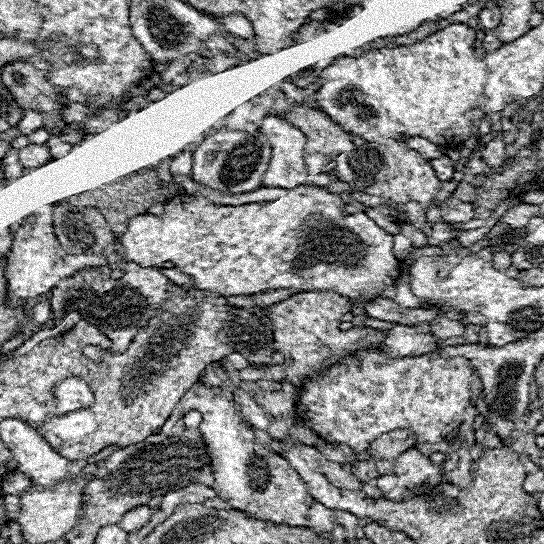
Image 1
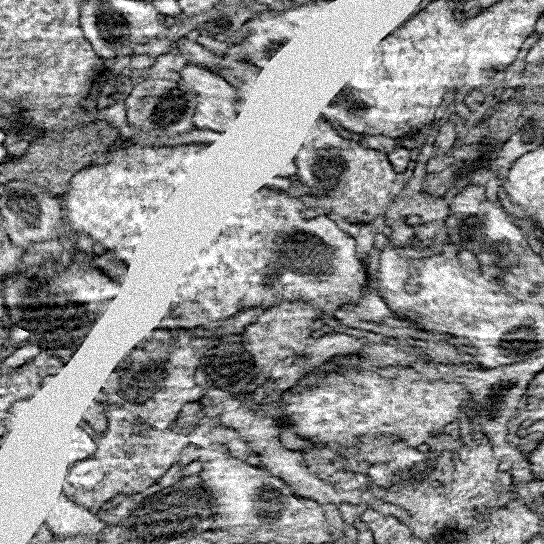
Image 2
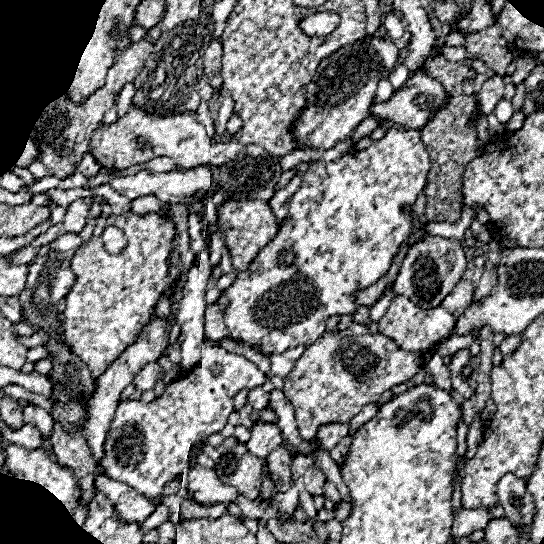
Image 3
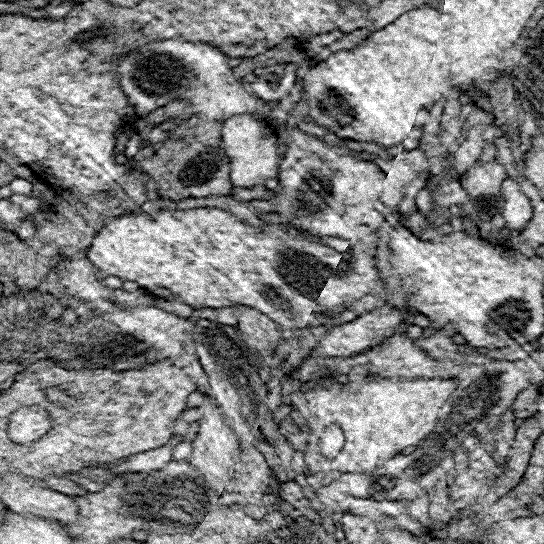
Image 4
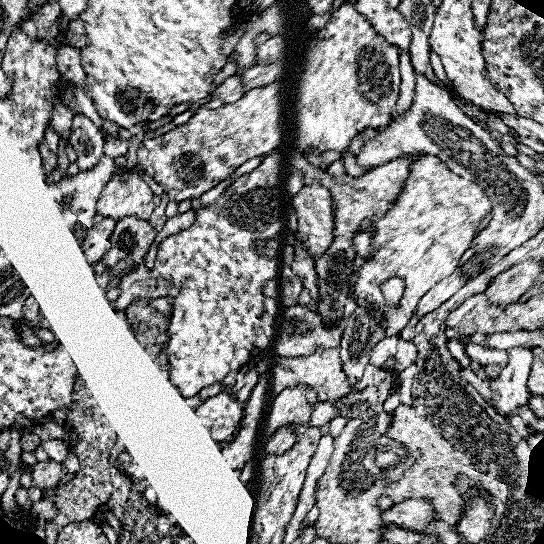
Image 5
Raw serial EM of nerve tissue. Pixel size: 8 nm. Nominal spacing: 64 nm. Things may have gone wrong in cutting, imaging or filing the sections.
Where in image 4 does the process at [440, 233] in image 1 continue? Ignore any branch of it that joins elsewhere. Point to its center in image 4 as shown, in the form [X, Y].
[417, 223]

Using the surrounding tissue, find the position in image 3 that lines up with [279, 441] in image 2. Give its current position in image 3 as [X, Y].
[152, 193]

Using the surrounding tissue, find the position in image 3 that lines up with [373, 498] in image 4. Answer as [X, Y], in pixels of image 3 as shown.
[43, 250]

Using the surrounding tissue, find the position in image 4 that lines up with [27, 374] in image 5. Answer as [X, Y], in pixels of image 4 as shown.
[84, 153]

